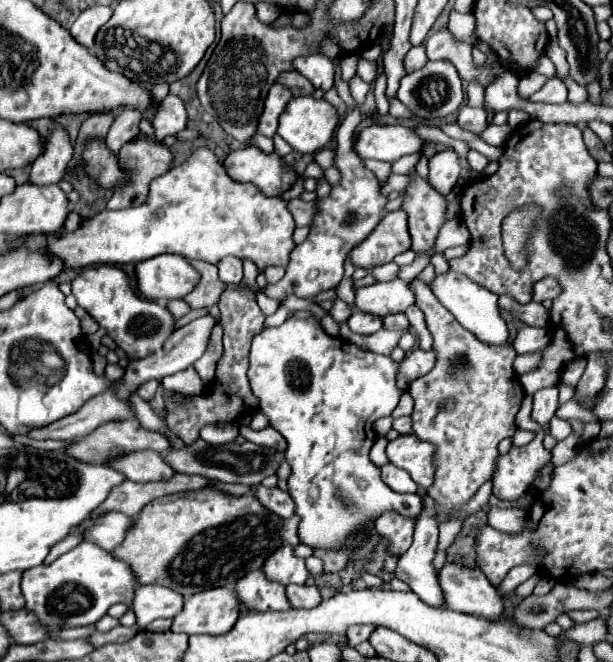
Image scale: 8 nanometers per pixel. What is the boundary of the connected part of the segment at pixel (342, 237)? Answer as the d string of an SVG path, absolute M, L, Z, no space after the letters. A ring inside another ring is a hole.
M354 108L342 118L342 122L336 130L338 148L336 148L334 166L340 168L340 172L342 172L342 184L334 186L326 200L318 200L320 212L316 214L316 218L310 226L312 228L310 236L292 250L284 278L278 280L276 284L266 284L266 288L258 288L258 284L254 280L254 266L250 264L250 260L244 260L244 282L248 286L252 286L256 292L264 292L266 296L270 296L274 300L284 300L290 294L294 294L298 298L312 298L318 292L338 286L344 276L346 254L354 246L358 246L380 222L384 204L386 204L386 196L380 194L380 182L376 180L374 172L370 172L362 164L360 156L352 150L352 134L354 134L356 126L360 124L360 120L362 120L362 114L358 108Z

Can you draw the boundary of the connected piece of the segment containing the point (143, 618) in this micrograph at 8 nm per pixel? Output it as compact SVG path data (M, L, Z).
M164 586L136 588L132 610L140 630L146 630L146 626L158 618L174 618L180 608L184 608L184 596L180 596L180 592L172 592Z

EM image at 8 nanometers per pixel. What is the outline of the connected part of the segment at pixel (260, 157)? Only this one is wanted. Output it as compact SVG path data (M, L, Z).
M256 146L230 152L224 166L234 180L252 182L266 196L280 196L298 180L298 174L278 154L266 154Z

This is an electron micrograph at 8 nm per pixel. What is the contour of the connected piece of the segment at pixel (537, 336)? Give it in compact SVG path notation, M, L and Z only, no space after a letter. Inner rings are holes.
M522 326L512 342L514 350L520 352L538 352L544 350L550 342L550 330L548 328L534 328L534 326Z

